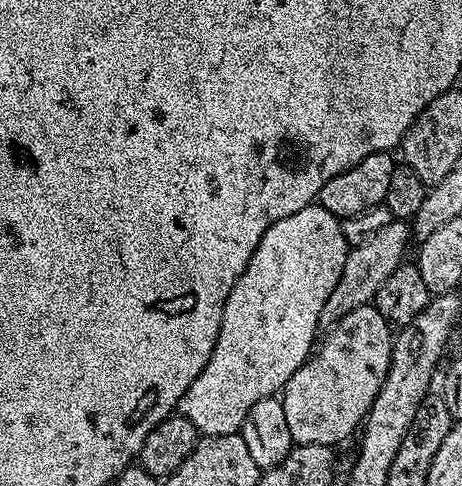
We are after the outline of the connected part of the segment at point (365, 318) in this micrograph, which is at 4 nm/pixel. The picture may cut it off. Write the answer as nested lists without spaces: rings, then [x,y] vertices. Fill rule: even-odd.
[[[375,305],[346,313],[325,335],[328,336],[324,344],[322,339],[282,392],[286,421],[297,444],[332,447],[347,435],[355,436],[368,418],[368,410],[374,405],[390,369],[394,331]]]

